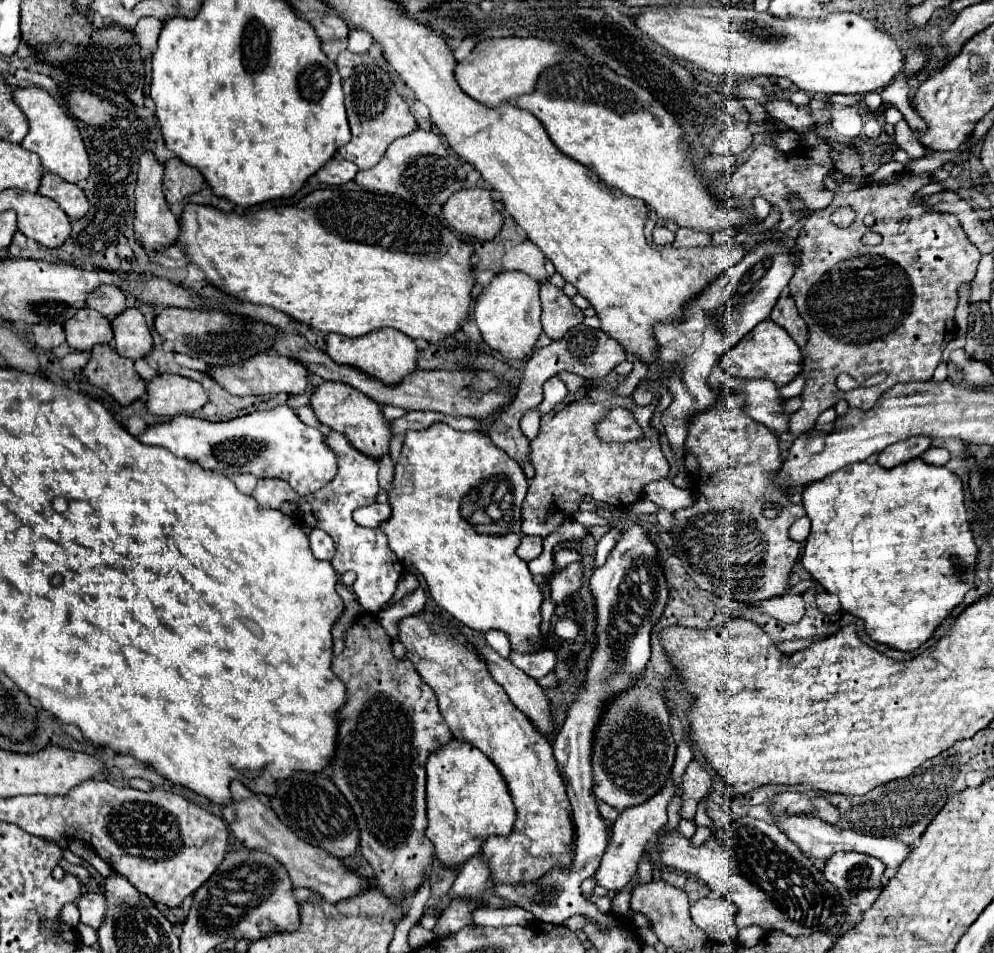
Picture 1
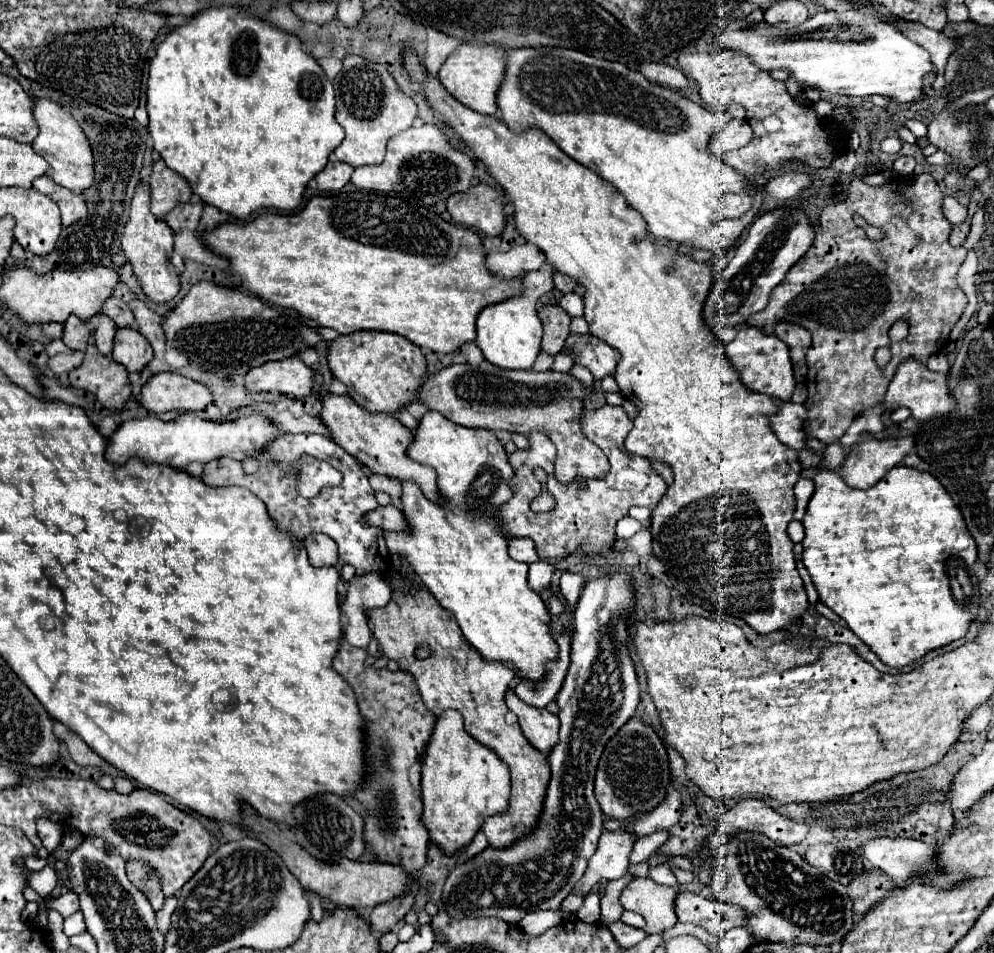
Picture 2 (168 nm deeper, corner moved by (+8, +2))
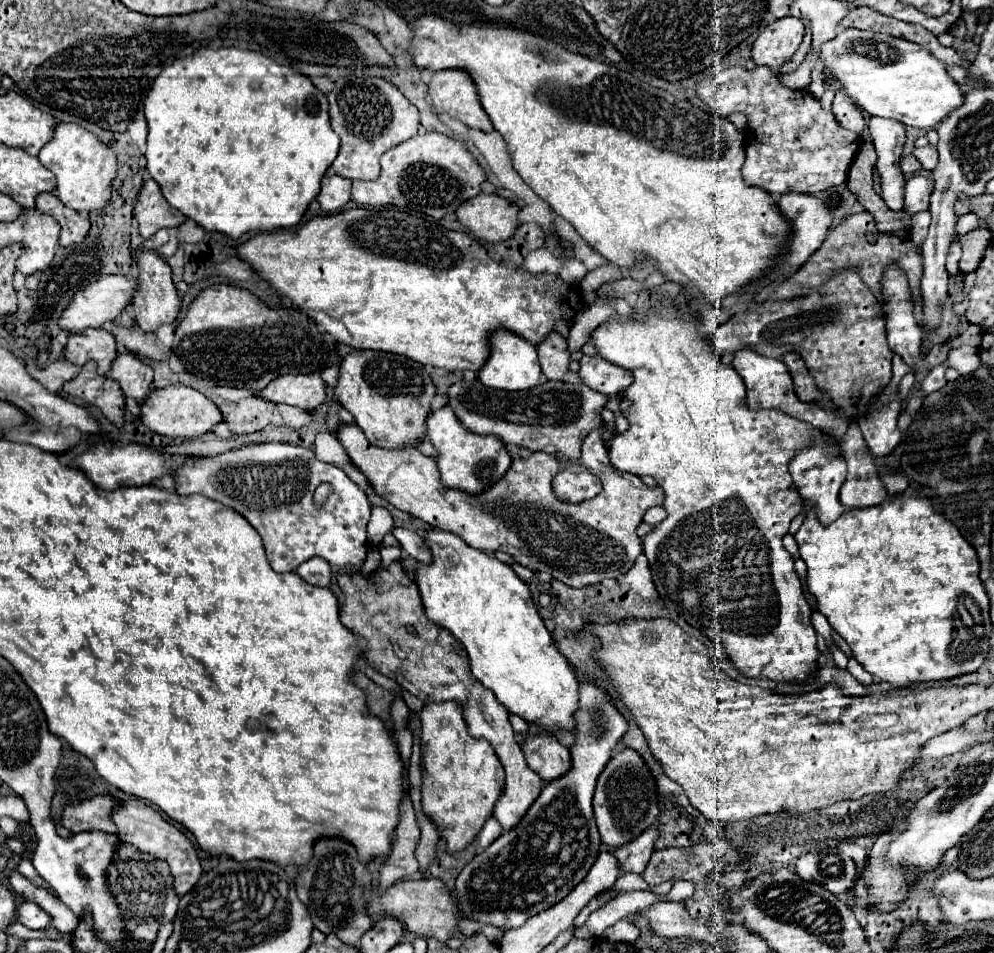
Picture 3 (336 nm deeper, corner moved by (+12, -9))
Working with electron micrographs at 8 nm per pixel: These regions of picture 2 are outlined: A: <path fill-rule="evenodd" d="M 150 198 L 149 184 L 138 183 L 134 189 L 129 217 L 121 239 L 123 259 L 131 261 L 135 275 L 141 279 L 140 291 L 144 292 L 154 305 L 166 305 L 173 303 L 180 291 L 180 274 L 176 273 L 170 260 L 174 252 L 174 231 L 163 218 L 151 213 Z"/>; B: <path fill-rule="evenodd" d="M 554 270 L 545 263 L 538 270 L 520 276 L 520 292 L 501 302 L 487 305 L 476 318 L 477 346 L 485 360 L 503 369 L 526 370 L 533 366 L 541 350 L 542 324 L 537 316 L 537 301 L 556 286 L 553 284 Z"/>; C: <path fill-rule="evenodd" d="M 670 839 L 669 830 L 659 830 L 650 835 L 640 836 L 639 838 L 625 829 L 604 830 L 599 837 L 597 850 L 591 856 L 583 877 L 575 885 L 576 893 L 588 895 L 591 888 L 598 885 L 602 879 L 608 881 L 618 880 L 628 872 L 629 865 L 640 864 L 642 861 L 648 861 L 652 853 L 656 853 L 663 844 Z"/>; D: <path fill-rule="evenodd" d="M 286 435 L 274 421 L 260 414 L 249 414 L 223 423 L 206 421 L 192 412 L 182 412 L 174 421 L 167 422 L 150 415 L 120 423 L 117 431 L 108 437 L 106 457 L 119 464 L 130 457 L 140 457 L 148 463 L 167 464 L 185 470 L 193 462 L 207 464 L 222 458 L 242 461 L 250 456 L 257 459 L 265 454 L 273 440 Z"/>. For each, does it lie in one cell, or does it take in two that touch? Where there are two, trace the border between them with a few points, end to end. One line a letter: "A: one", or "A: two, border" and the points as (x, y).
A: one
B: one
C: two, border (638, 838), (634, 841), (628, 856), (630, 863)
D: one

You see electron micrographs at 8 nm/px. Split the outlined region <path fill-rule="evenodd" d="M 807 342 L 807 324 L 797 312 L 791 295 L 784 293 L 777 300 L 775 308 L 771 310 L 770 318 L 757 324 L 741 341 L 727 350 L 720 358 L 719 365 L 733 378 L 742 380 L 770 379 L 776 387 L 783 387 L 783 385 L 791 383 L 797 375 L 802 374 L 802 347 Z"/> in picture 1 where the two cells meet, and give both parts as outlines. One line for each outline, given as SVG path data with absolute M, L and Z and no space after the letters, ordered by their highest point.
M788 293L782 294L782 297L777 300L775 308L771 310L770 320L779 327L783 327L783 330L787 331L787 334L794 339L799 348L807 344L807 324L800 317L793 299Z
M767 318L762 323L757 324L730 350L727 350L720 358L719 365L733 378L742 380L770 379L779 388L791 383L797 375L802 374L802 360L802 348L797 346L797 343L787 334L787 331L783 330L783 327L779 327L770 318Z

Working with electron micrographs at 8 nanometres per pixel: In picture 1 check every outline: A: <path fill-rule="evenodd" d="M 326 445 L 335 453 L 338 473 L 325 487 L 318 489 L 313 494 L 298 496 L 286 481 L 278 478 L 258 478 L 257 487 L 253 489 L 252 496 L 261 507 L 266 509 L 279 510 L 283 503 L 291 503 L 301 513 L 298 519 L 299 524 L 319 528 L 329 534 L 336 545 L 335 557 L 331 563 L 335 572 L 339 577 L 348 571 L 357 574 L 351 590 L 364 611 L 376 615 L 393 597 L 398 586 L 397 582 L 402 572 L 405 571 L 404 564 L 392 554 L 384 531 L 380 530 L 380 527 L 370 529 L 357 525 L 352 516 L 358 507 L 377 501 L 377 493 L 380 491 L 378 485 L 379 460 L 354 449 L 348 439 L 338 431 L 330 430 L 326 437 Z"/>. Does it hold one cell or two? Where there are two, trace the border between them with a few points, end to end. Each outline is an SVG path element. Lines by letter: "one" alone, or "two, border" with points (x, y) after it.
A: one

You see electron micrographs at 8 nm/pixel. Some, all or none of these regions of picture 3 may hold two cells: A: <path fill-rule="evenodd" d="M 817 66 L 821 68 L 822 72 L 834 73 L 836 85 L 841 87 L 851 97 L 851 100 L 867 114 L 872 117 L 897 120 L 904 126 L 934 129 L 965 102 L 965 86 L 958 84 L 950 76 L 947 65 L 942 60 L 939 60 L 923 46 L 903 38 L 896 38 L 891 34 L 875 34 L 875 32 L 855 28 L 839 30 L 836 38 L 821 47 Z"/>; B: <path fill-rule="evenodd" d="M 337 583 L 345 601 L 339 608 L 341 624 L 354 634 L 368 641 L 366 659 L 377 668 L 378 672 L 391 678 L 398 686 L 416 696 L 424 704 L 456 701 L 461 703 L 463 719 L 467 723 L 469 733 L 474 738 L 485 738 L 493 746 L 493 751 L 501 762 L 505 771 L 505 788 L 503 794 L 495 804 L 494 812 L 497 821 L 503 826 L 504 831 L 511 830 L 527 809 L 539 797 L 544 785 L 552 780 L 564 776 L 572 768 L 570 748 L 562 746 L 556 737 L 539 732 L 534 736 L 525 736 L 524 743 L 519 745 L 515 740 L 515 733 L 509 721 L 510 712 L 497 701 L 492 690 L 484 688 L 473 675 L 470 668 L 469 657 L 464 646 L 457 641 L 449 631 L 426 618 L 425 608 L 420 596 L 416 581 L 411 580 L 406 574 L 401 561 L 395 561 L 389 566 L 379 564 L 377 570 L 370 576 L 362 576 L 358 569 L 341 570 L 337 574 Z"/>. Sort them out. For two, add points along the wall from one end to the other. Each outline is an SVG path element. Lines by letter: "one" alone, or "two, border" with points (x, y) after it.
A: one
B: two, border (521, 745), (526, 763), (545, 783)

